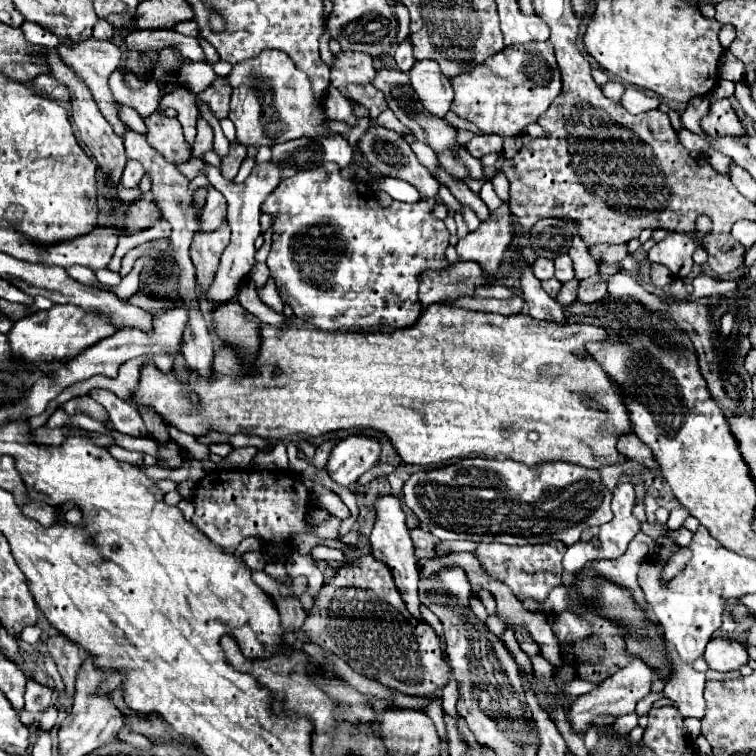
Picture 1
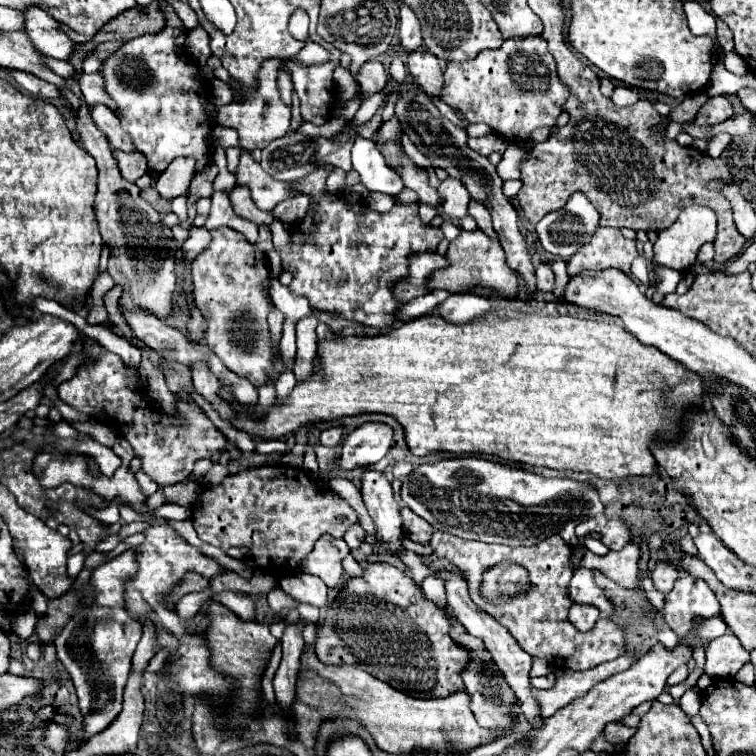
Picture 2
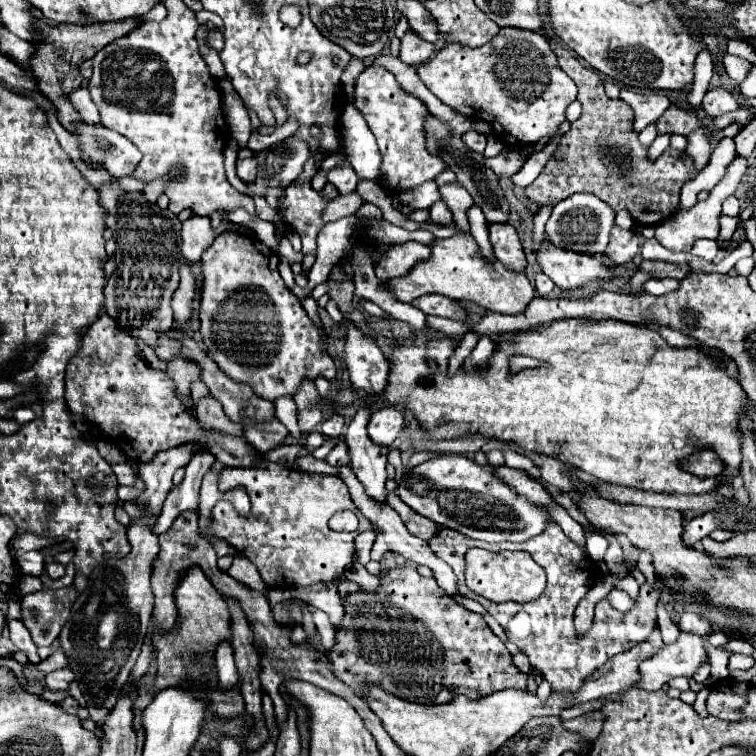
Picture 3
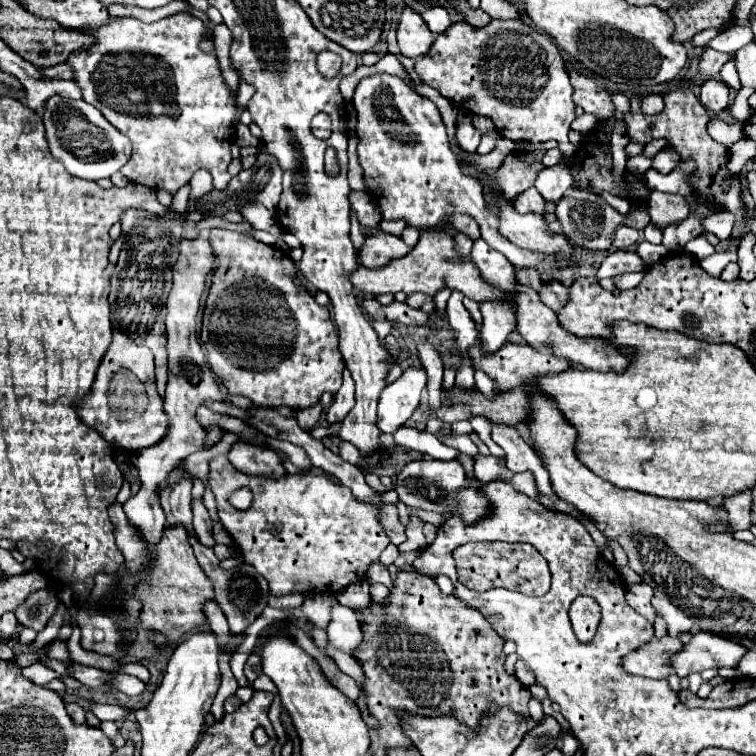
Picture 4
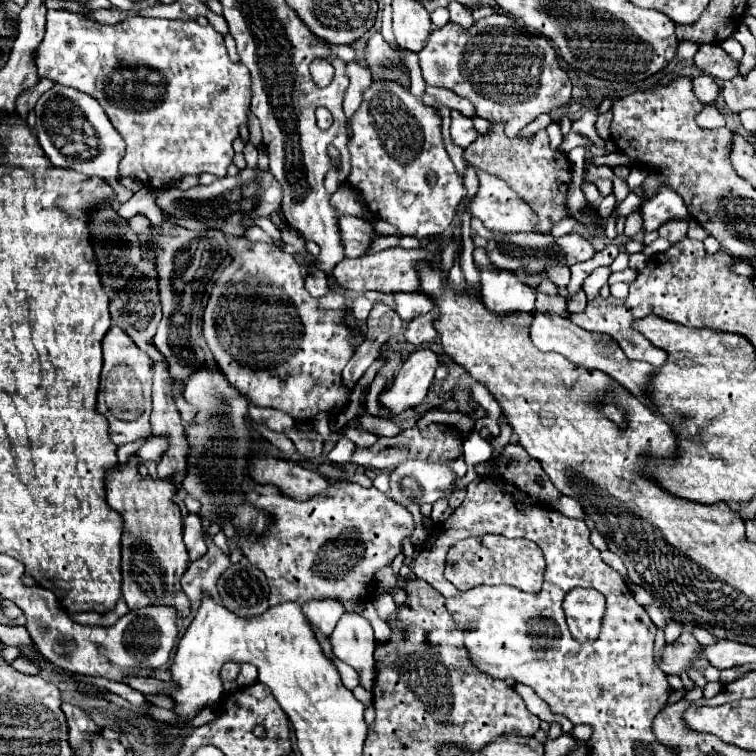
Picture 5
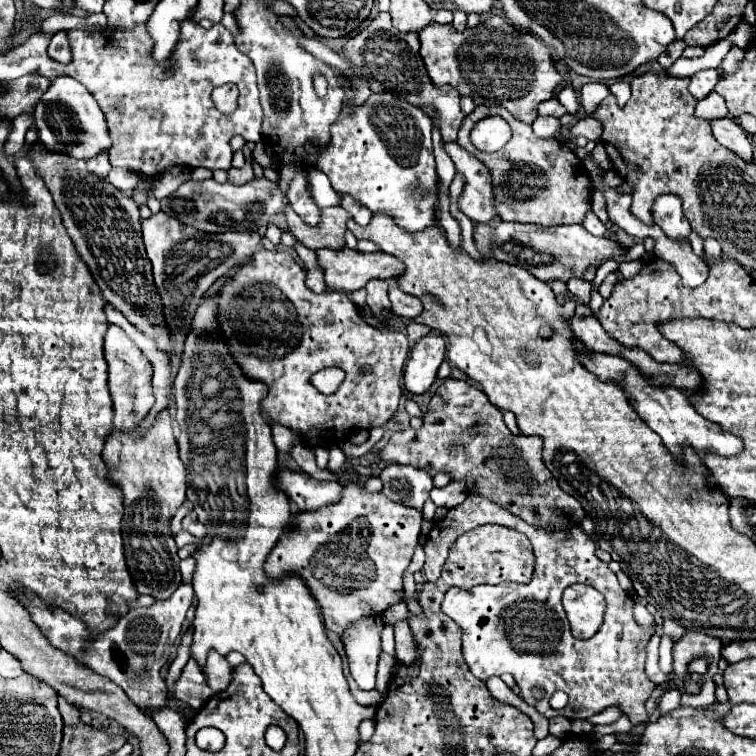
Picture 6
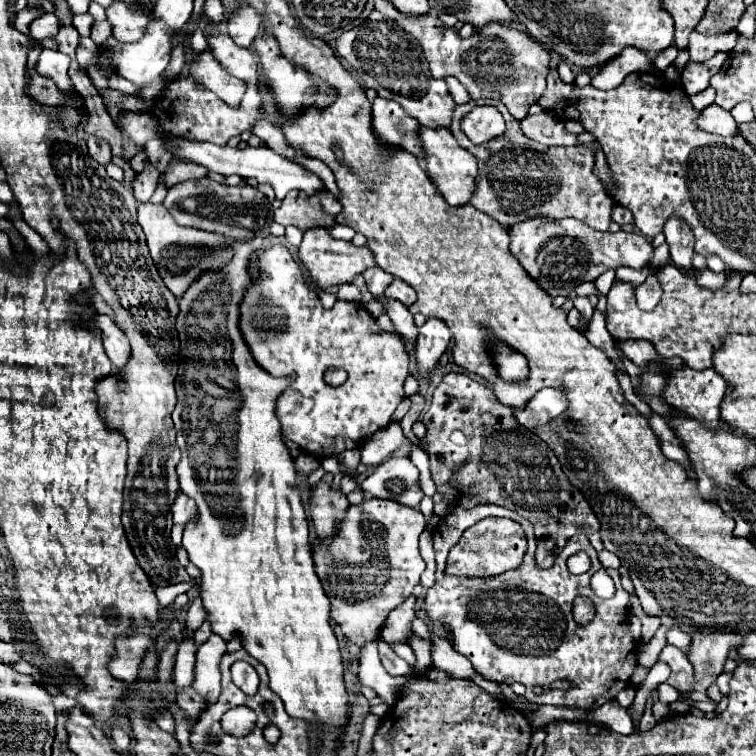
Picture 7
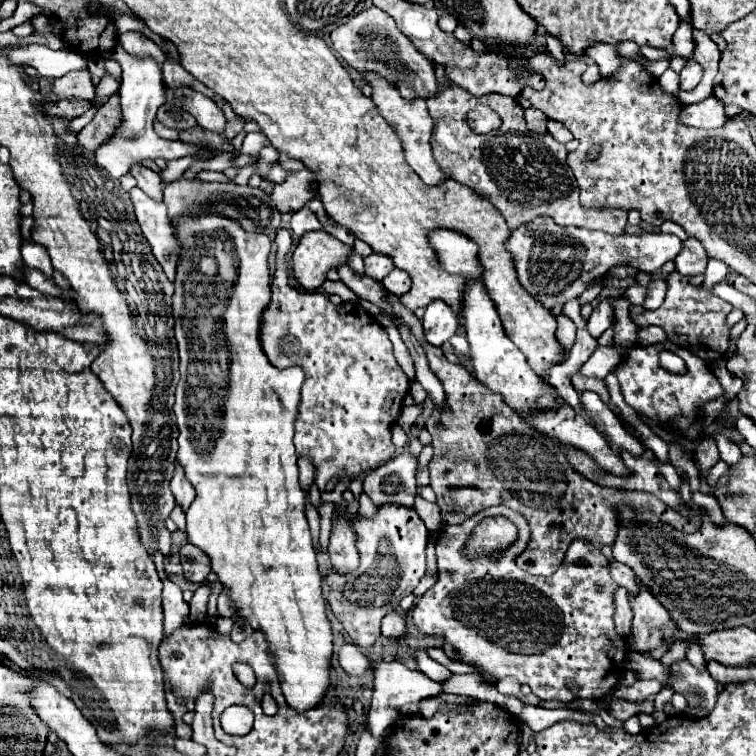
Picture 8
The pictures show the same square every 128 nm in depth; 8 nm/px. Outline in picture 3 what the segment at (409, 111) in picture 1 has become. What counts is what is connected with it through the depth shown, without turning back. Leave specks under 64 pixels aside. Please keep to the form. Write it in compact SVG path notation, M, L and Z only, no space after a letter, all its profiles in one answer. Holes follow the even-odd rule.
M432 114L428 118L426 126L428 126L426 128L428 130L428 150L436 152L438 156L442 156L446 160L446 164L450 166L450 170L456 172L456 182L470 192L470 196L474 198L474 202L482 208L486 220L488 222L506 222L508 220L508 202L504 198L502 188L496 182L496 174L482 164L482 154L476 154L476 152L468 150L462 144L460 136L450 136L448 126L442 124L440 120L436 120Z

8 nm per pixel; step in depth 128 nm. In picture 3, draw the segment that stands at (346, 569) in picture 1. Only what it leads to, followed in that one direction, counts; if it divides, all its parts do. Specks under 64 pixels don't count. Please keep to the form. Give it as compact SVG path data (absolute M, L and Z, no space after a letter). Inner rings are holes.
M398 566L386 572L378 592L360 592L358 598L348 598L346 606L348 616L344 620L344 630L336 634L336 646L330 652L330 660L334 664L334 674L356 694L360 694L364 684L380 684L384 692L416 704L448 704L448 700L460 694L484 698L504 688L526 690L528 674L516 672L510 652L486 624L484 616L456 604L450 596L444 596L436 580L420 576L412 566Z

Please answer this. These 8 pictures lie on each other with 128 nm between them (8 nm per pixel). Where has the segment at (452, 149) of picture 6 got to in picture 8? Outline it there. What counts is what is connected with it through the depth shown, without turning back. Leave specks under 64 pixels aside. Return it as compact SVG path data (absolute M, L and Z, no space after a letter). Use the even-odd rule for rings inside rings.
M362 72L362 76L372 86L372 100L376 104L376 108L380 110L380 116L384 116L384 120L400 136L400 142L402 142L402 148L404 148L404 154L406 154L406 162L410 164L410 168L424 180L424 184L430 184L430 186L440 184L446 178L446 174L436 166L434 156L432 156L430 136L432 136L434 124L432 124L432 118L428 116L426 102L422 98L414 98L414 100L402 98L402 94L396 88L396 84L386 80L378 72Z

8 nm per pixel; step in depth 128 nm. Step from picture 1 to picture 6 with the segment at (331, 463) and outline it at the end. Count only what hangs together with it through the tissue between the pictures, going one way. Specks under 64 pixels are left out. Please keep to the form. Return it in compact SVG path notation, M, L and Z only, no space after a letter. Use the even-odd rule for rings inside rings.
M428 334L420 338L406 364L404 386L410 394L424 394L436 380L438 368L446 356L446 338L444 334Z

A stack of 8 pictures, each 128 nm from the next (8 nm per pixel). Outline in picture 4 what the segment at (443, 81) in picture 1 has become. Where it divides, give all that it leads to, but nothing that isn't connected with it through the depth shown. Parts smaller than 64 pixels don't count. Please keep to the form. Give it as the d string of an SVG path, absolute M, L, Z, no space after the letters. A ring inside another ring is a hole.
M408 6L402 8L402 16L400 16L396 36L398 36L400 54L410 56L410 58L426 54L428 48L432 46L434 38L436 38L432 32L428 32L428 26L424 24L424 18Z

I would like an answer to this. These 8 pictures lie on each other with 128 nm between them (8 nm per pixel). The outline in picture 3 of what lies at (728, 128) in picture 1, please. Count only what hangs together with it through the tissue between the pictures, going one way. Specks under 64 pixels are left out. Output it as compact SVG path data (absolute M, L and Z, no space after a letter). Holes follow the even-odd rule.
M712 88L712 90L706 92L706 96L702 100L702 108L704 108L704 112L708 116L716 118L716 116L732 112L732 110L736 110L740 106L738 106L736 98L726 88ZM664 134L664 136L658 136L650 148L648 148L648 160L656 160L666 148L668 148L668 142L670 142L670 134Z

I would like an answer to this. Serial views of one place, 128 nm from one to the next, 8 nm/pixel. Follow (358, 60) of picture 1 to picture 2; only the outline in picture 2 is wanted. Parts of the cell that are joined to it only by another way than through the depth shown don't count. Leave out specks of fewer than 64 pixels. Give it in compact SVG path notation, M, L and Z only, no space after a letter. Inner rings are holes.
M368 60L358 72L358 84L360 84L364 100L370 98L374 92L384 90L384 86L386 86L386 68L384 68L384 64L378 62L378 60Z

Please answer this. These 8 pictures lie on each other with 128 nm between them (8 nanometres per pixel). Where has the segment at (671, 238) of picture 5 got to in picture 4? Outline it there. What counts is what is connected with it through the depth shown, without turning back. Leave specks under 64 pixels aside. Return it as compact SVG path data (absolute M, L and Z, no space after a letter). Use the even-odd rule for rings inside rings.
M652 192L650 216L652 216L652 224L658 230L664 230L668 224L674 224L676 220L684 220L684 216L688 216L688 200L680 194L666 196L664 192Z

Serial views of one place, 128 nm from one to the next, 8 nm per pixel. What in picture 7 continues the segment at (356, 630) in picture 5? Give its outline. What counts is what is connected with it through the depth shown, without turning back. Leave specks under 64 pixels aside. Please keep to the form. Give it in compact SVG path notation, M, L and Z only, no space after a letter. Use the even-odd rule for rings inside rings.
M376 640L362 646L358 678L362 678L360 682L364 686L374 688L378 698L386 704L394 704L396 700L400 700L400 696L404 692L408 692L408 684L412 684L412 680L416 680L416 676L412 676L412 674L408 674L408 676L390 676L384 670L380 658L378 658Z

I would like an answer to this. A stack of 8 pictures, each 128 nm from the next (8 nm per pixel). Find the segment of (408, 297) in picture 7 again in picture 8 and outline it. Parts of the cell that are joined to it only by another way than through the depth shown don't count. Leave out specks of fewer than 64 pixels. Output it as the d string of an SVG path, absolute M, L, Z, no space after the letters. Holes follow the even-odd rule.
M394 268L394 270L382 280L382 284L384 284L384 288L388 288L388 292L394 292L394 294L402 296L402 294L406 294L406 292L410 290L410 276L408 276L404 270Z

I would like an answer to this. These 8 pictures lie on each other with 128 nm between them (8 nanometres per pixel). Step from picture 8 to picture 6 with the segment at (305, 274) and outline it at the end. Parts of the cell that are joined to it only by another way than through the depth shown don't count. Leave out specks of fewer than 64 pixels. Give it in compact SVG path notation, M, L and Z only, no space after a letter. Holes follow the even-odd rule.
M320 248L316 250L316 258L318 258L318 266L324 270L324 282L330 290L354 292L362 288L370 278L394 278L404 270L404 264L386 252L358 252L352 248L340 248L340 250Z

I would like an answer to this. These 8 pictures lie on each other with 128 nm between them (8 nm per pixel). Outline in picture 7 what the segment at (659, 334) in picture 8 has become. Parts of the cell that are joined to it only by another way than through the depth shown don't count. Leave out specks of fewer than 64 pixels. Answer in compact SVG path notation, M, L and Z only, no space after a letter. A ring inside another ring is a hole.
M620 340L618 342L622 352L638 366L644 368L648 362L656 360L656 350L652 348L652 344L648 344L648 340Z

